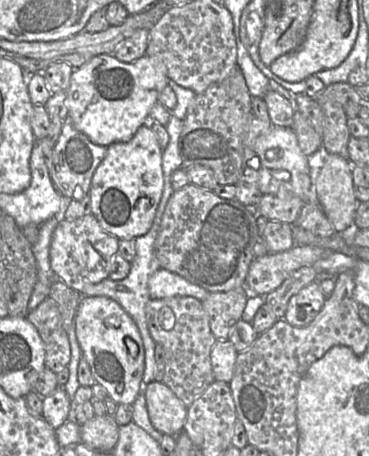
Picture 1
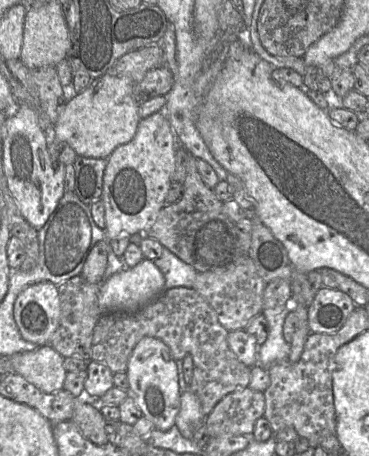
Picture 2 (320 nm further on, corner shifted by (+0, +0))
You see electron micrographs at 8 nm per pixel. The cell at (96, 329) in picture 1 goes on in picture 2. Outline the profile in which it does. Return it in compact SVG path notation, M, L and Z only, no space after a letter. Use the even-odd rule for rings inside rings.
M144 337L135 346L126 370L129 379L129 395L143 413L160 431L168 431L175 425L181 405L182 391L179 385L177 363L169 347L158 338Z

